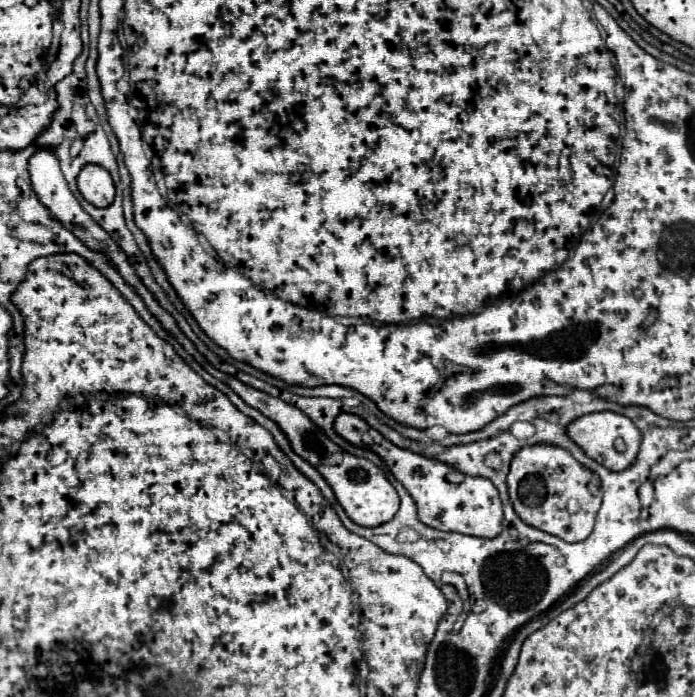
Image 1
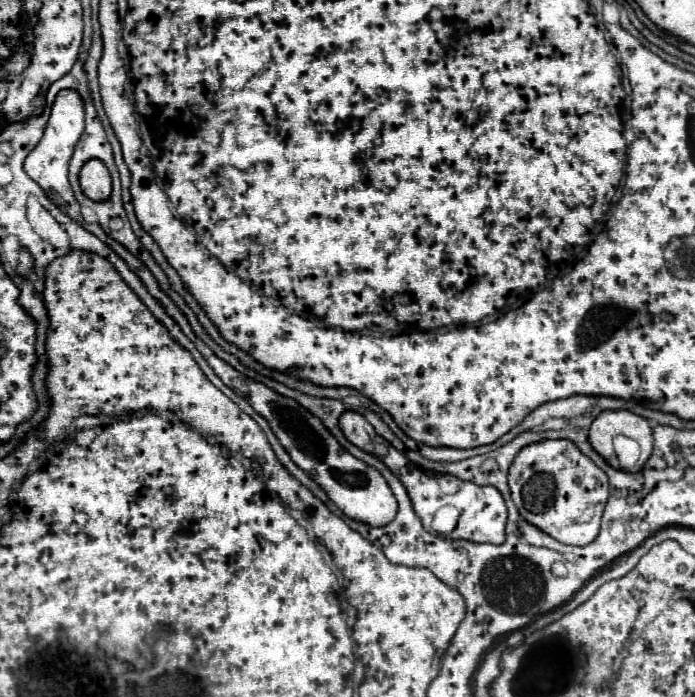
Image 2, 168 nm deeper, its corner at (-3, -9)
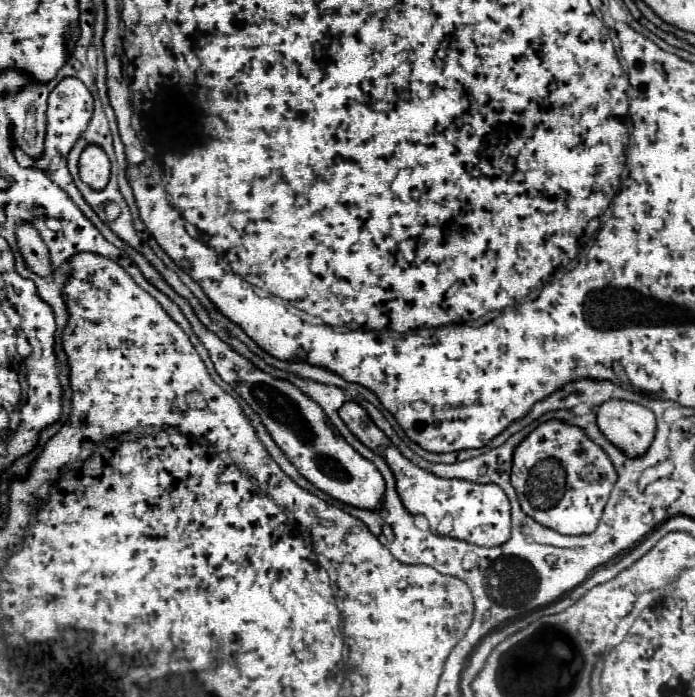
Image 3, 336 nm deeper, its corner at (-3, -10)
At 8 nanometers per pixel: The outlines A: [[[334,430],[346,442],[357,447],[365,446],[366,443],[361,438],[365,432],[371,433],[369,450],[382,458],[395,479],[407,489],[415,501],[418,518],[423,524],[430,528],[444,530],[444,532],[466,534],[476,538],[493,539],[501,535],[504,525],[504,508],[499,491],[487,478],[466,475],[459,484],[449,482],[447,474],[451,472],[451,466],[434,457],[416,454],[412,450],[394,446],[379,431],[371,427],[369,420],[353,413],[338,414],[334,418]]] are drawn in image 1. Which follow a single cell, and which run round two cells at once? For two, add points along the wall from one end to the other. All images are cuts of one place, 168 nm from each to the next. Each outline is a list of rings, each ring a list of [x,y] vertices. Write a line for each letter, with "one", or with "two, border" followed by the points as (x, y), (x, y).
A: one

